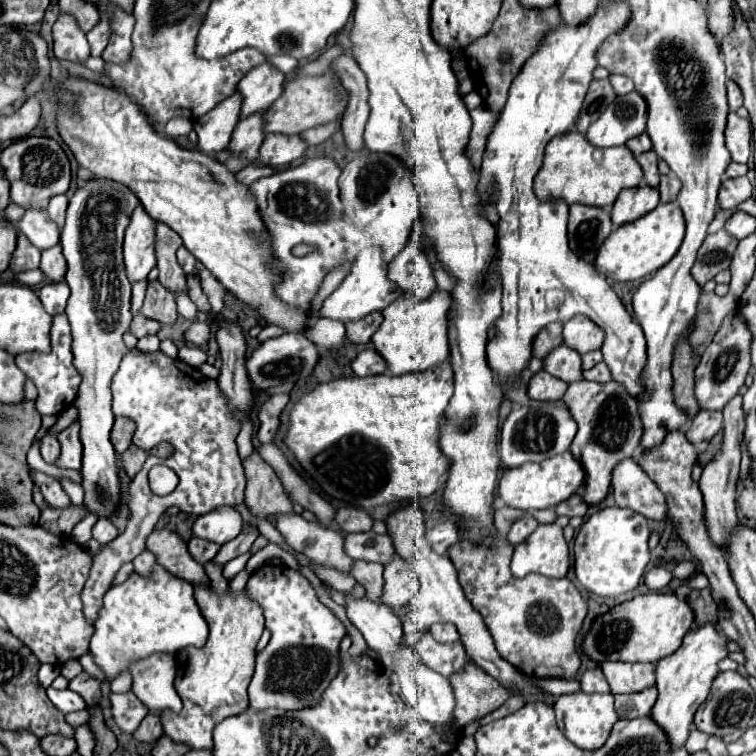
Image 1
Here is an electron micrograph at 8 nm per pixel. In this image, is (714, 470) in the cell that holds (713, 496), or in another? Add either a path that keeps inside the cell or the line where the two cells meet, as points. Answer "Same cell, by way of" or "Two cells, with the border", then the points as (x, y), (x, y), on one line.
Same cell, by way of (715, 483)

